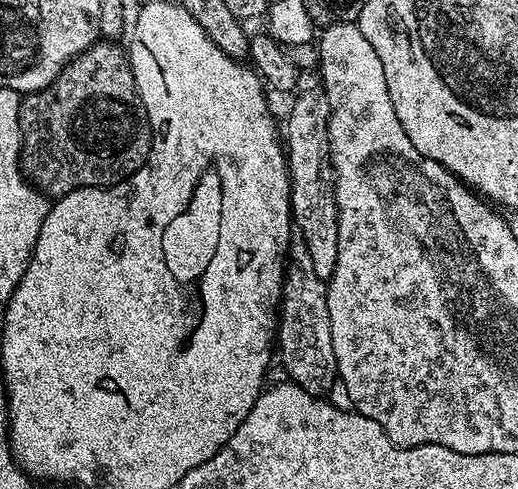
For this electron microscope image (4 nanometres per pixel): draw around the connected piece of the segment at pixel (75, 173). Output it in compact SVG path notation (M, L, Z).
M98 40L77 58L71 59L46 90L36 90L22 97L21 173L42 194L56 200L88 186L114 186L130 178L149 159L153 130L143 125L141 96L137 93L129 56L113 40Z

